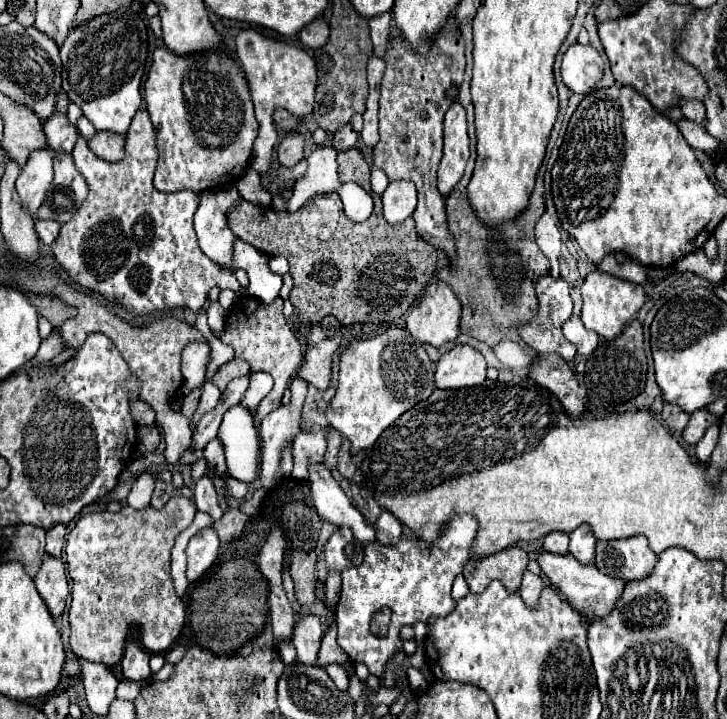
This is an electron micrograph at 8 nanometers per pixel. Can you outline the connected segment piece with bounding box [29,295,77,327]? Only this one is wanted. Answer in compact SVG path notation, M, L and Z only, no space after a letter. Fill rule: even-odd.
M31 295L29 297L31 305L37 309L39 315L43 315L53 327L61 327L67 319L73 319L77 315L75 307L53 299L53 297L39 297L39 295Z

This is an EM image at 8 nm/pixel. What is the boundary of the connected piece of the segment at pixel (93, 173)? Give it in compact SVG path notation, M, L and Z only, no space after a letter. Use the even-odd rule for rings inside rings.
M145 109L137 111L133 123L127 133L127 147L125 157L119 163L109 163L89 149L89 145L79 137L73 159L79 173L87 179L89 195L79 211L61 227L57 241L51 245L55 259L59 265L69 273L69 277L79 283L81 287L101 293L107 299L119 301L133 313L151 313L169 307L189 307L193 313L201 311L211 287L219 285L231 291L245 291L235 279L234 270L226 270L207 259L203 255L197 235L193 229L193 213L199 203L199 195L193 191L179 191L179 193L159 193L153 187L153 173L157 167L157 143L155 143L155 129Z

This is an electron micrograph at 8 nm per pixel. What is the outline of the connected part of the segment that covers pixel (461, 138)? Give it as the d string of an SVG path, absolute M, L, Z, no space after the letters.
M455 101L445 113L445 145L443 159L437 171L437 185L441 195L447 195L463 177L469 159L469 137L465 109Z

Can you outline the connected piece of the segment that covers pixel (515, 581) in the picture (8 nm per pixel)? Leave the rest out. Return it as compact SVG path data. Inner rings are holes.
M509 547L481 561L469 561L463 569L463 577L471 593L481 593L493 579L499 579L507 591L517 591L527 563L529 557L521 547Z

